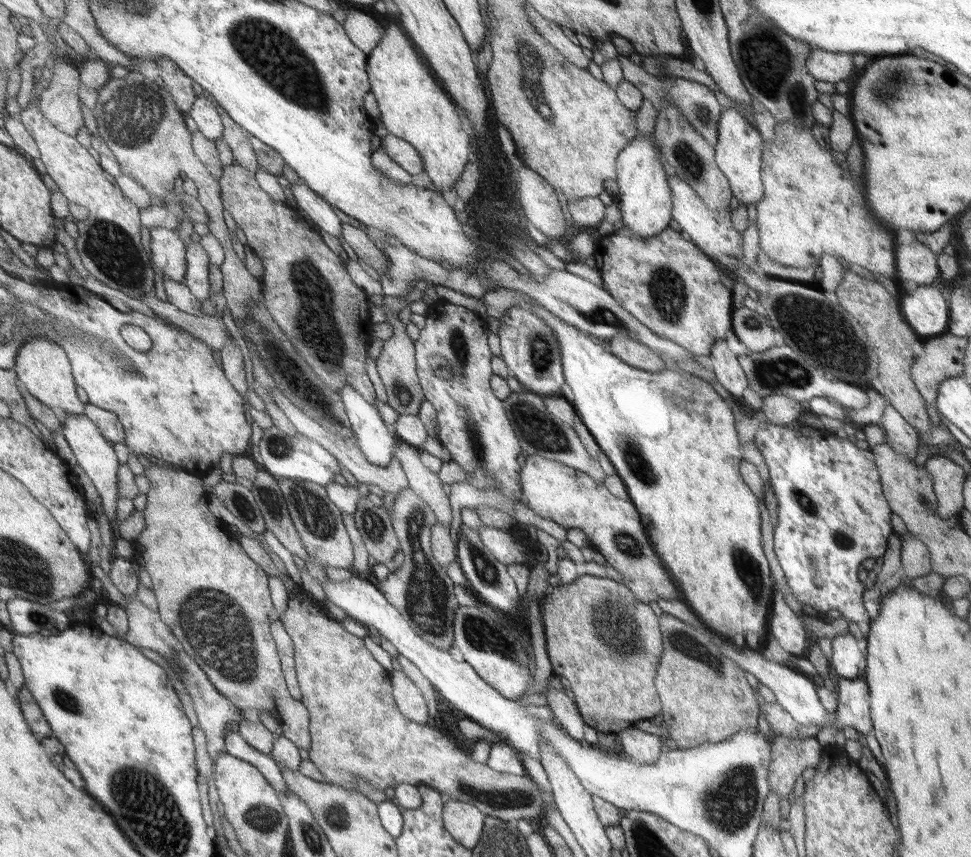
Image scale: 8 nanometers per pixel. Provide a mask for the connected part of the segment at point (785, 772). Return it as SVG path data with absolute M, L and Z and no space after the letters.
M773 736L771 739L772 746L772 760L768 765L768 782L770 788L773 789L780 800L785 797L790 799L791 790L795 780L801 776L801 772L809 766L809 768L816 768L821 758L822 747L815 738L798 738L791 739L778 738Z

